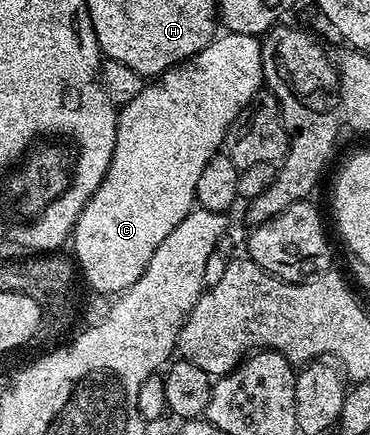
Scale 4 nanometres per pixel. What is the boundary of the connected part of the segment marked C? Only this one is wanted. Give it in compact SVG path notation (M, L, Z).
M223 32L213 39L201 52L197 52L192 56L192 58L187 58L184 62L179 62L171 67L171 69L165 71L165 73L158 75L154 80L148 81L143 87L141 96L136 96L127 107L118 111L117 117L119 123L117 124L117 136L113 144L113 156L109 160L109 168L105 172L101 184L93 192L91 199L85 204L85 208L79 211L79 219L75 221L73 231L76 258L74 258L74 261L81 271L82 281L84 283L87 281L92 286L90 289L94 293L118 296L124 290L129 289L139 279L141 272L145 272L145 268L149 264L153 252L157 252L157 244L161 244L161 240L165 240L165 236L169 236L169 232L173 232L173 228L177 228L177 224L181 224L181 220L185 220L187 213L196 205L195 189L197 188L197 180L201 176L201 171L204 170L205 164L209 164L211 158L220 153L227 136L228 128L237 120L239 113L248 109L254 103L255 95L260 93L263 85L262 41L253 34Z

